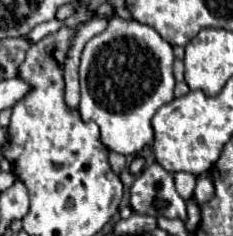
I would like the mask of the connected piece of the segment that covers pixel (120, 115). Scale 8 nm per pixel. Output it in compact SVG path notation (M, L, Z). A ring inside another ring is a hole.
M113 17L101 35L87 41L79 65L81 73L79 113L83 121L95 121L99 125L101 141L111 151L133 157L153 141L151 119L159 107L163 107L173 99L173 87L175 87L175 77L171 69L173 59L175 57L171 45L153 27L143 25L139 21L125 21L121 17Z

